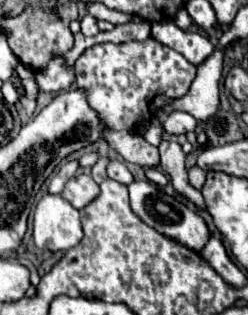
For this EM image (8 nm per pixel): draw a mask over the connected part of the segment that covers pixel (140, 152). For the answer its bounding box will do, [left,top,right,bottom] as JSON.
[104,131,158,167]

